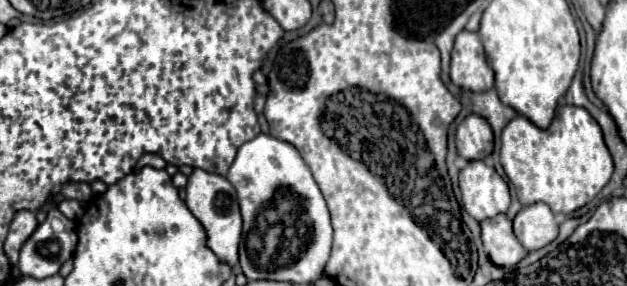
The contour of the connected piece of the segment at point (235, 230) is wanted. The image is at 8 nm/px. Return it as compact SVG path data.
M196 168L186 184L186 206L192 210L192 214L198 218L198 222L208 232L208 246L210 250L228 266L238 264L238 242L242 234L242 218L238 210L238 198L236 190L230 186L230 182L220 174L210 174L206 170Z

